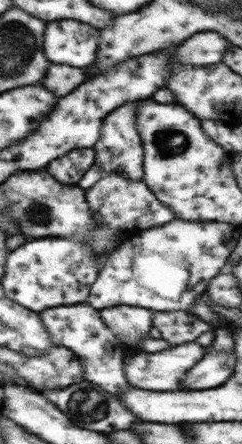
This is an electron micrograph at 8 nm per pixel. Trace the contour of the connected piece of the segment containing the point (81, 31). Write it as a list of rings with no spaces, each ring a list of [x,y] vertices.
[[[75,19],[45,22],[43,46],[47,46],[47,58],[53,64],[89,66],[95,58],[97,38],[101,31]]]

